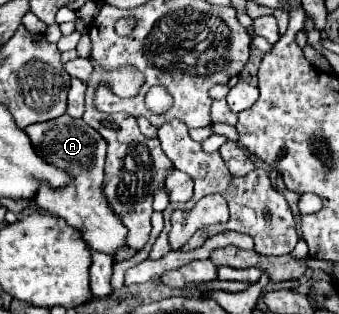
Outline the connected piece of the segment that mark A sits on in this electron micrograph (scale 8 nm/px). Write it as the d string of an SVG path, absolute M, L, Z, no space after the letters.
M61 115L55 121L29 125L25 133L31 137L33 147L41 153L43 159L67 169L73 179L71 185L63 189L47 189L47 185L43 185L43 189L39 189L37 205L51 215L63 217L73 229L83 235L91 251L115 257L121 247L127 247L127 227L113 213L103 193L103 165L107 153L107 143L103 141L103 137L83 119L73 119L67 115Z

